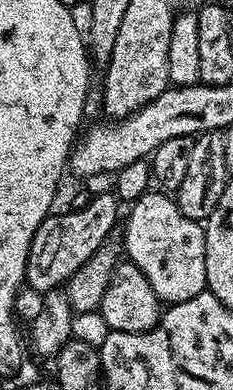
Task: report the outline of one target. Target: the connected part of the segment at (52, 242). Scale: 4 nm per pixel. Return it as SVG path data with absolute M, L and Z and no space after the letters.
M107 189L98 195L92 194L87 205L79 210L67 209L64 215L52 213L41 221L41 225L35 228L35 236L29 249L27 258L26 286L32 287L38 293L60 290L67 280L81 269L97 253L102 243L112 238L111 230L116 227L121 219L121 200L114 190Z

